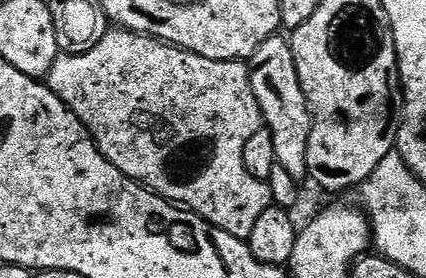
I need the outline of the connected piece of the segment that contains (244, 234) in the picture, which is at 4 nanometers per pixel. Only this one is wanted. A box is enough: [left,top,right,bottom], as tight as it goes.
[48,27,273,241]

